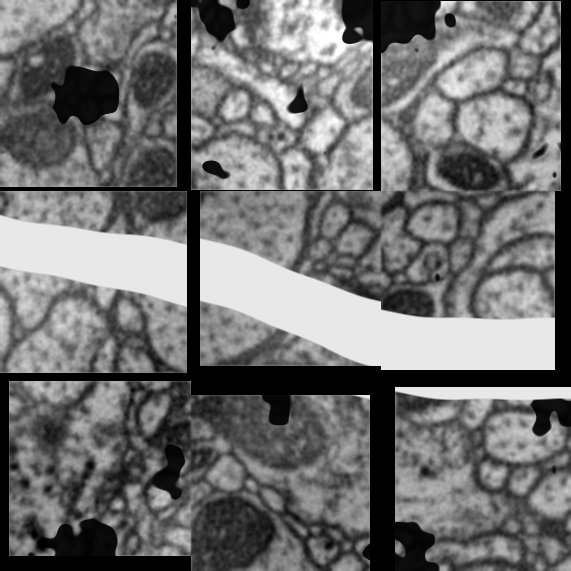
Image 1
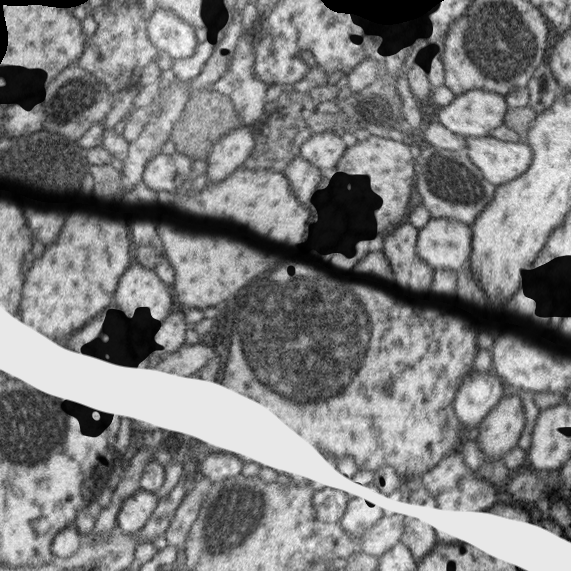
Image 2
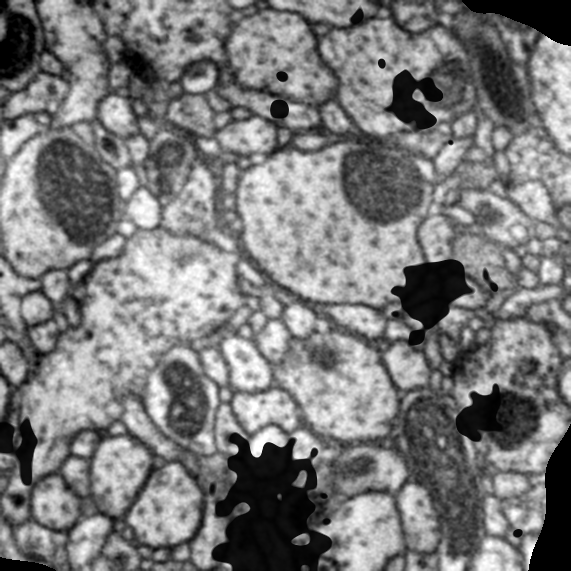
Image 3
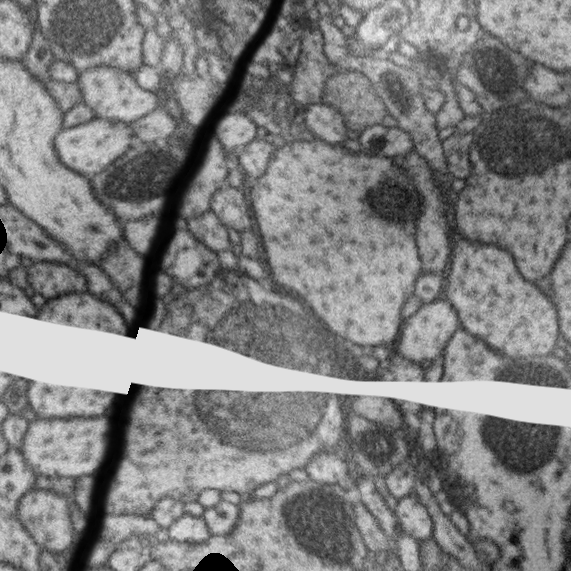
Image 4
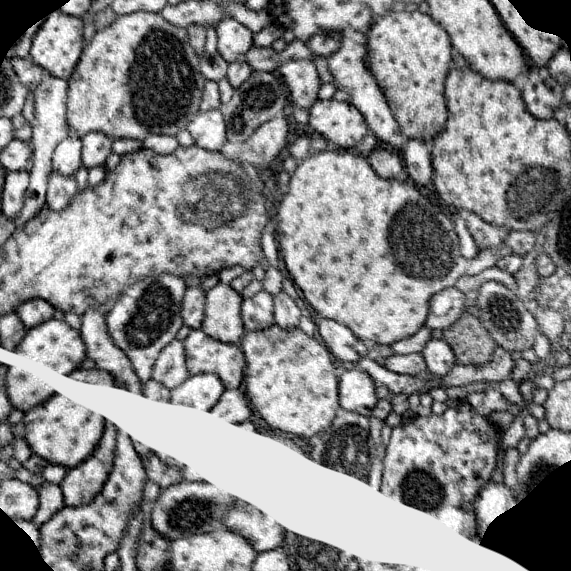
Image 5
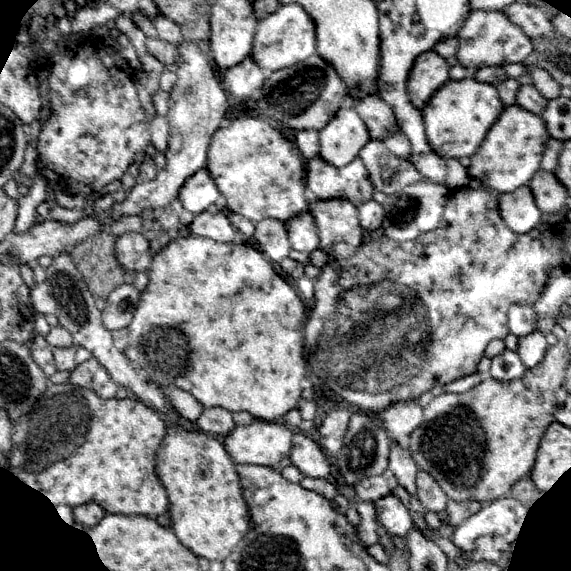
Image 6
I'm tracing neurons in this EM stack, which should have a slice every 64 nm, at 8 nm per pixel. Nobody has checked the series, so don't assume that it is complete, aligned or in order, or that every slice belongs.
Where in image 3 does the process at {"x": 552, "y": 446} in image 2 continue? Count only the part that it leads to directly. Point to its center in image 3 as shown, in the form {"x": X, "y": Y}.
{"x": 53, "y": 505}

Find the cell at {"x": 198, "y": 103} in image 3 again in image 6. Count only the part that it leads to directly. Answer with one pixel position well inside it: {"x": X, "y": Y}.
{"x": 306, "y": 454}

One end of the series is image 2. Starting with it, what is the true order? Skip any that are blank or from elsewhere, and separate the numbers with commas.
2, 4, 6, 1, 5, 3

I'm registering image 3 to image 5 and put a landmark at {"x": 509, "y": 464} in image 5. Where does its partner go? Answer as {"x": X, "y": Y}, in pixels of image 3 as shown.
{"x": 570, "y": 341}

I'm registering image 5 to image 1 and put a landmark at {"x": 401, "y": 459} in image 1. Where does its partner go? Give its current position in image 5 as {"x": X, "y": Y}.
{"x": 119, "y": 253}

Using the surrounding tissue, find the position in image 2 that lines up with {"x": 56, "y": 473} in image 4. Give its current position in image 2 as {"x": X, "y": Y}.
{"x": 547, "y": 385}

